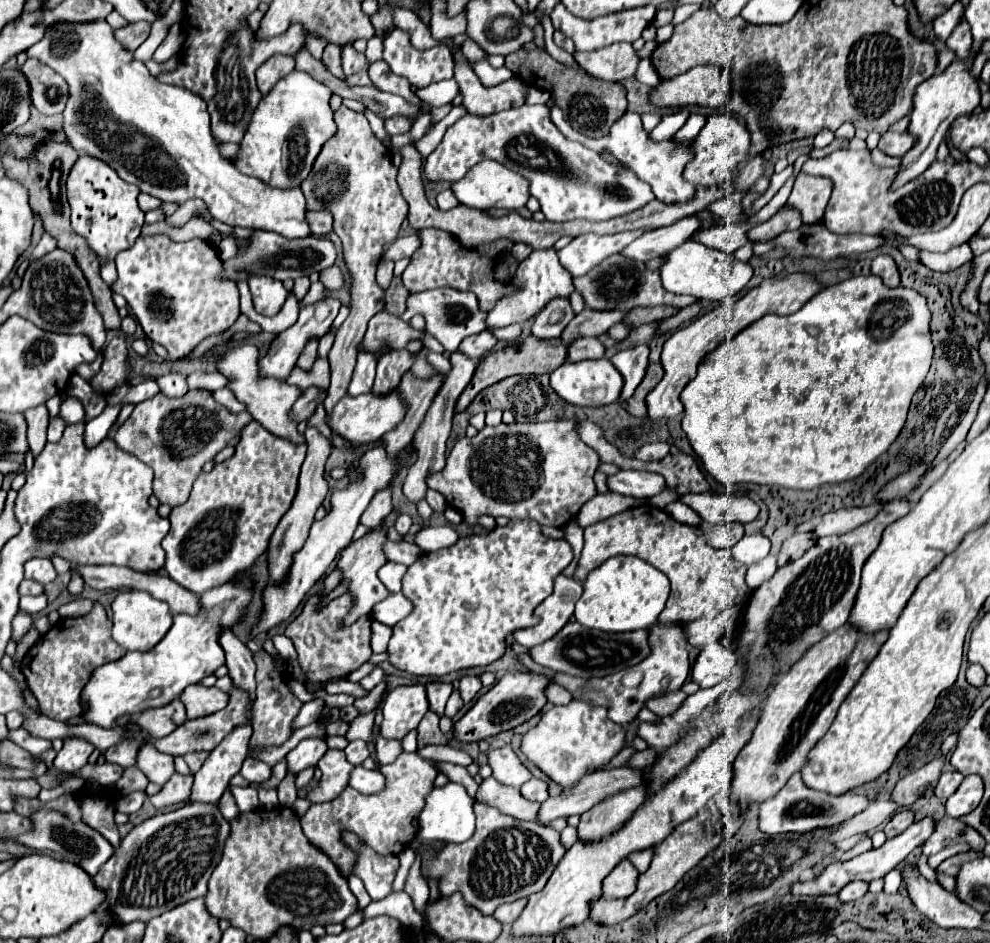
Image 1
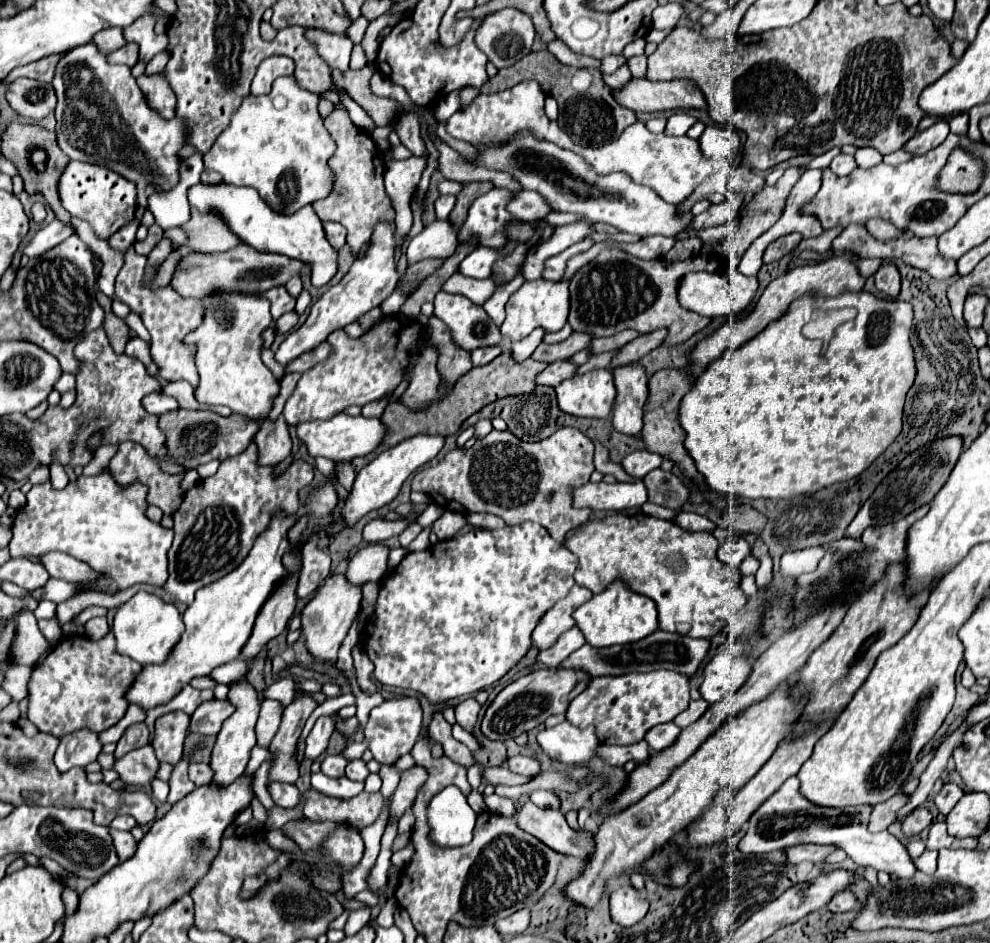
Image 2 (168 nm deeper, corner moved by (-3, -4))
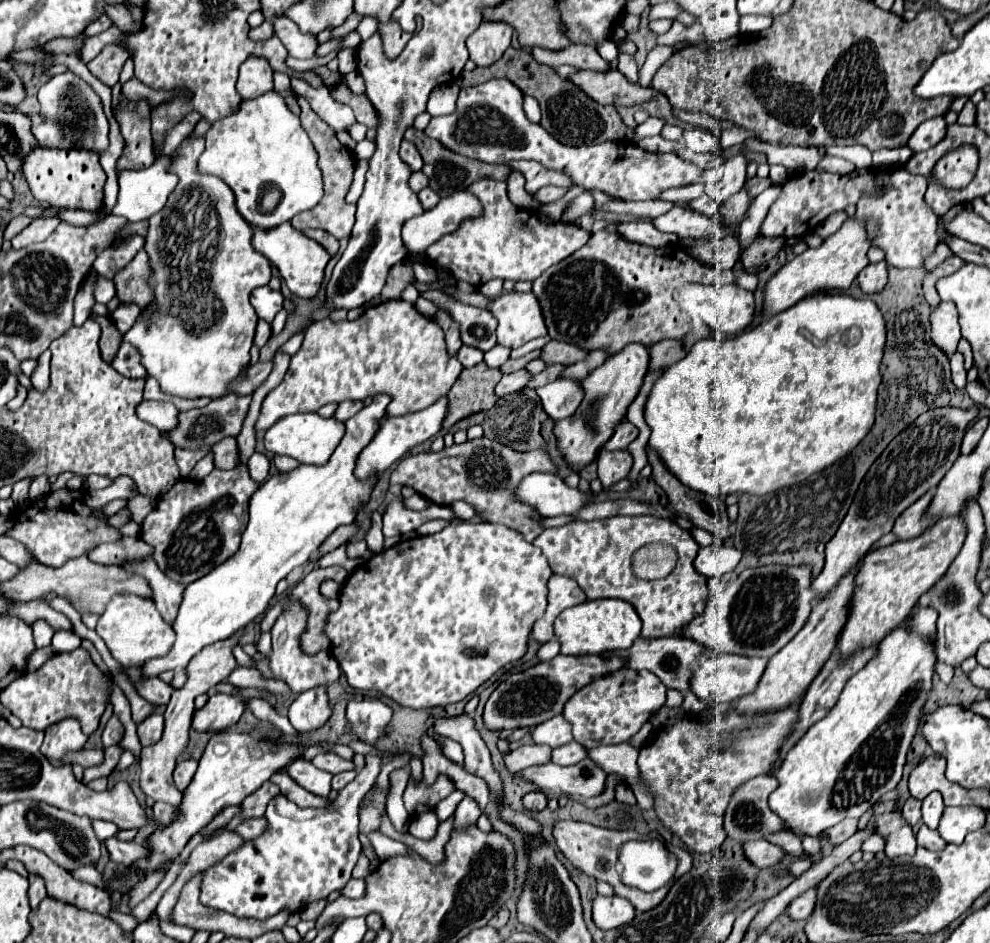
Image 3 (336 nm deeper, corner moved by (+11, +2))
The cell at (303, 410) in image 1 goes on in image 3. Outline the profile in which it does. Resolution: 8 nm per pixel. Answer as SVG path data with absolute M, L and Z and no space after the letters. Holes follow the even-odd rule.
M224 438L214 446L214 468L230 470L238 464L238 446L234 438Z

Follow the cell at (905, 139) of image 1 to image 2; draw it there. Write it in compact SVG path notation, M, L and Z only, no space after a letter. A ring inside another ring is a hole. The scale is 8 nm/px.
M940 120L940 122L936 122L934 126L930 126L928 130L916 134L914 138L910 138L910 142L902 146L902 150L912 152L914 156L926 154L928 150L932 150L932 148L936 148L938 144L942 144L942 142L946 140L948 132L950 132L950 130L948 130L948 122L946 122L946 120Z

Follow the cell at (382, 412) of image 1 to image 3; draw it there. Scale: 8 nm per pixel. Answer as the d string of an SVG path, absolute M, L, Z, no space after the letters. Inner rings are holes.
M292 414L286 418L280 418L272 428L266 430L264 446L272 454L284 454L300 464L326 464L326 460L332 456L336 444L344 436L344 424L334 418L322 418L318 414Z

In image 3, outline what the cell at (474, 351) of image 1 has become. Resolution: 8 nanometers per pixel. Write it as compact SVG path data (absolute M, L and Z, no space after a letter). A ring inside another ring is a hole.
M462 346L460 350L458 350L458 360L462 362L462 366L464 368L472 368L472 366L476 366L476 364L480 364L482 362L482 352L478 350L478 348L470 348L470 346Z

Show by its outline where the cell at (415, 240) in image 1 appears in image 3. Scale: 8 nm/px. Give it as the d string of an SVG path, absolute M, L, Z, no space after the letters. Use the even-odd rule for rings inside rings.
M464 188L464 190L458 190L458 192L442 198L432 210L426 210L422 216L406 220L404 226L402 226L402 240L404 240L406 248L410 248L410 254L412 254L410 262L422 262L424 260L424 250L430 244L434 244L442 236L458 230L458 226L464 220L472 220L472 218L478 218L478 216L482 216L482 204L470 190Z

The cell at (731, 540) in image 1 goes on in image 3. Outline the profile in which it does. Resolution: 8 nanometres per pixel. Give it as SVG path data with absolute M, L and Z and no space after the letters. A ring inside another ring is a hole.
M712 544L698 550L694 568L702 576L712 578L712 576L722 576L726 572L732 572L738 560L740 560L740 554L736 548L726 546L726 544Z

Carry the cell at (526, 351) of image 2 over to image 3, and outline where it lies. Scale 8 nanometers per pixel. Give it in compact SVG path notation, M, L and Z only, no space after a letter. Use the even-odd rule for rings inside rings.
M496 344L492 350L488 350L488 352L484 354L484 362L486 362L490 368L500 368L500 366L508 360L508 356L510 356L510 350L506 350L506 348L502 348L500 344Z

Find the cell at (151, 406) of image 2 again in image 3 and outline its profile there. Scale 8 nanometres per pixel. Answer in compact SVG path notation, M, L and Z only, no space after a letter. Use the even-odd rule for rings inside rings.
M144 400L138 406L138 416L156 426L160 432L172 432L178 426L178 408L172 402L148 402Z

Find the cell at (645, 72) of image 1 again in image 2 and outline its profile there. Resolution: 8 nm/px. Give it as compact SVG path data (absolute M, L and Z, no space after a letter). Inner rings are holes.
M644 54L642 56L634 56L634 58L628 60L634 78L646 78L646 70L648 70L646 60L648 60L648 56L644 56Z

